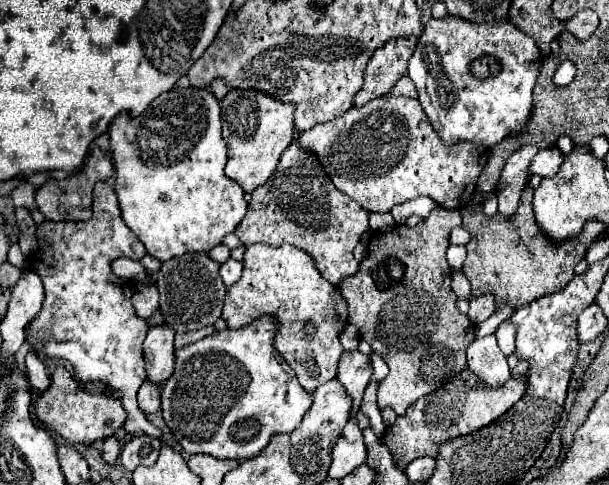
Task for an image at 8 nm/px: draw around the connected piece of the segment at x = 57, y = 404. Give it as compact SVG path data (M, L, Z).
M64 367L54 369L50 383L52 385L36 399L36 417L42 425L56 431L66 441L92 445L94 441L114 435L114 431L122 427L126 411L122 409L122 403L118 399L112 399L104 393L90 393L82 389Z

